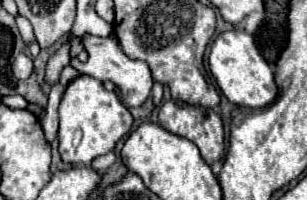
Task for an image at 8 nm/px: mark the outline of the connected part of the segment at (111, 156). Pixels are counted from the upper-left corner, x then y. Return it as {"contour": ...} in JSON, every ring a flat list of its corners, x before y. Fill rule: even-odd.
{"contour":[[114,150,110,151,108,154,96,158,92,162,92,168,96,169,98,172,106,171,116,160]]}

